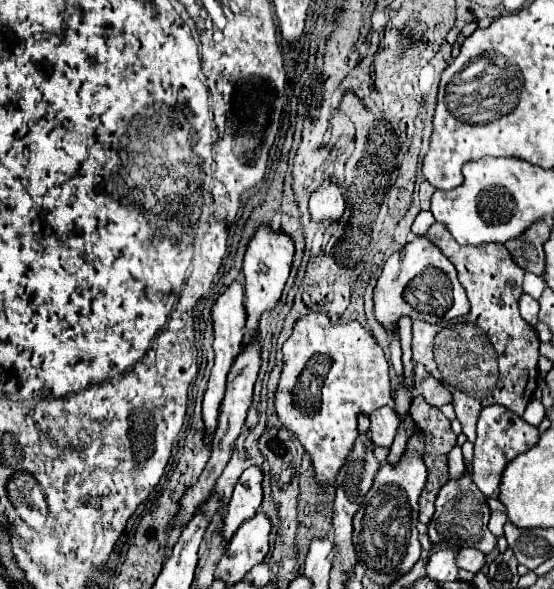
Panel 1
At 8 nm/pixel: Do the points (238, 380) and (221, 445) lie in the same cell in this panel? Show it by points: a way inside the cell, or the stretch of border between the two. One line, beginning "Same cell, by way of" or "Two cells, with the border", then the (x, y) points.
Same cell, by way of (230, 435)

